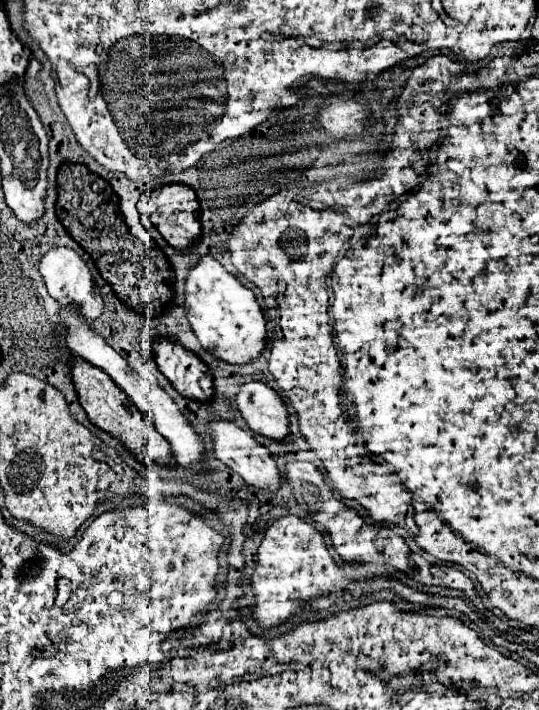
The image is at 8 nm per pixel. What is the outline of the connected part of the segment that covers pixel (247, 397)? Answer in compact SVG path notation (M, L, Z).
M262 381L244 383L234 397L238 411L248 427L270 439L284 439L288 431L288 413L280 395Z

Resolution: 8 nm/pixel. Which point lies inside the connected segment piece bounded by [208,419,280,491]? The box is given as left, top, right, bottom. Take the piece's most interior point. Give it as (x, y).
(233, 446)

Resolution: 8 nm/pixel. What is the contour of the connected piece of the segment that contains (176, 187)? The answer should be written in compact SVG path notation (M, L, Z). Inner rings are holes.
M170 183L154 189L152 193L144 193L138 201L140 215L148 215L150 221L156 225L156 229L162 233L162 237L168 241L168 245L176 249L184 249L192 245L200 237L200 203L196 199L194 189L182 183Z

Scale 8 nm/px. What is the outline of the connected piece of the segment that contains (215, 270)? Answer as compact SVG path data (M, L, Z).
M202 255L184 281L184 309L192 331L206 351L228 363L248 363L266 343L266 321L250 289L228 273L212 255Z

